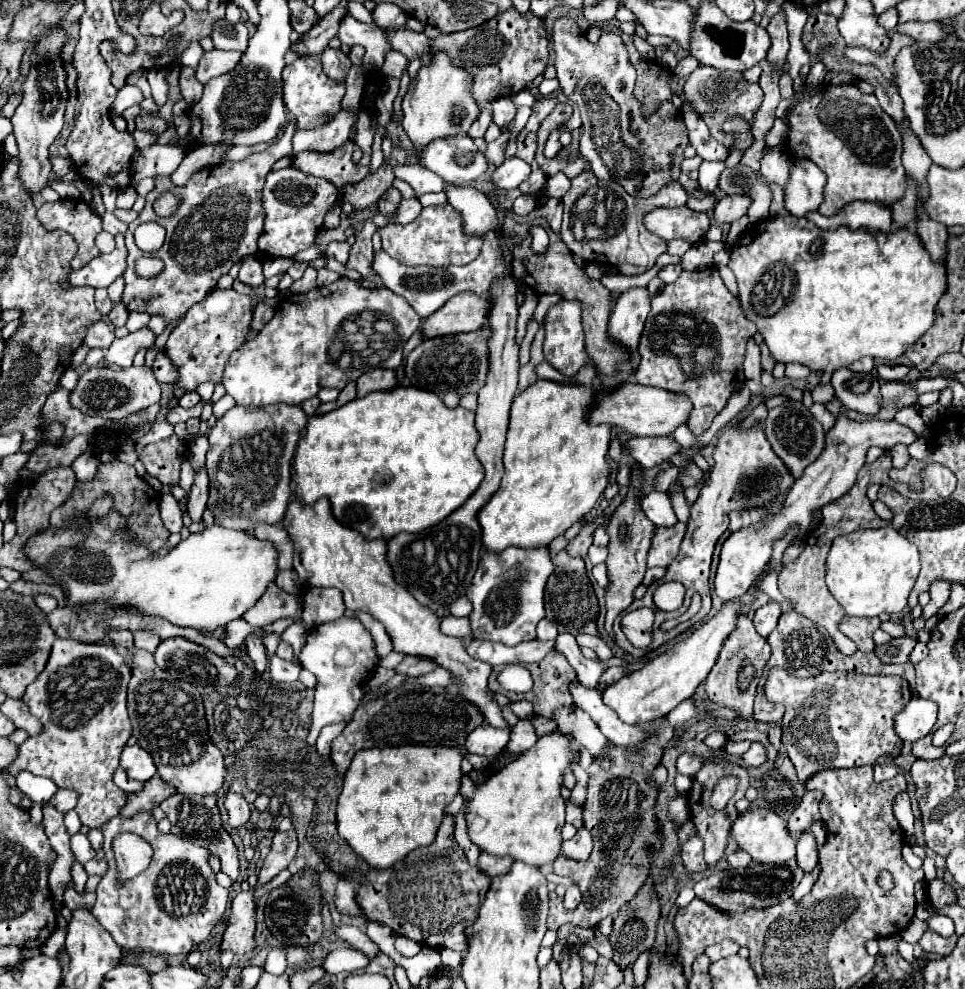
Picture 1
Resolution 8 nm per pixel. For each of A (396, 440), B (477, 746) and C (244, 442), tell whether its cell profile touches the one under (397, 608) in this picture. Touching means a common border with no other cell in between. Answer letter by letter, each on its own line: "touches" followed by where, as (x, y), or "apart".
A: touches (336, 518)
B: touches (495, 727)
C: touches (286, 508)

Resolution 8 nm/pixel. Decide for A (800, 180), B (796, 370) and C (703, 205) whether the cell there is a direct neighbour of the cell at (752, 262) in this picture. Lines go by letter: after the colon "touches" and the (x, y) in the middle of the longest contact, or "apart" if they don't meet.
A: touches (795, 216)
B: touches (800, 364)
C: apart

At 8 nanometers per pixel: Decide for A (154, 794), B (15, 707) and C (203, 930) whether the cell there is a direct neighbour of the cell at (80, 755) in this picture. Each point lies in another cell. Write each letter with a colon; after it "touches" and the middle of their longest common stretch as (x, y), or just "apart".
A: touches (124, 805)
B: touches (34, 716)
C: touches (108, 819)

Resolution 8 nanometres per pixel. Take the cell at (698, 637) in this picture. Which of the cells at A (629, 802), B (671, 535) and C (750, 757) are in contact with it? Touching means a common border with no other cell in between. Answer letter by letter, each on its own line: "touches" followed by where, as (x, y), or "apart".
A: touches (655, 719)
B: apart
C: apart

